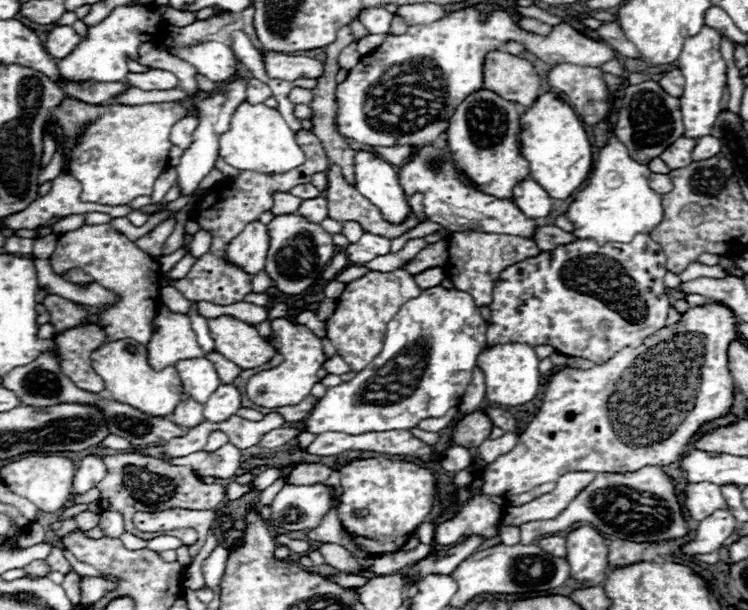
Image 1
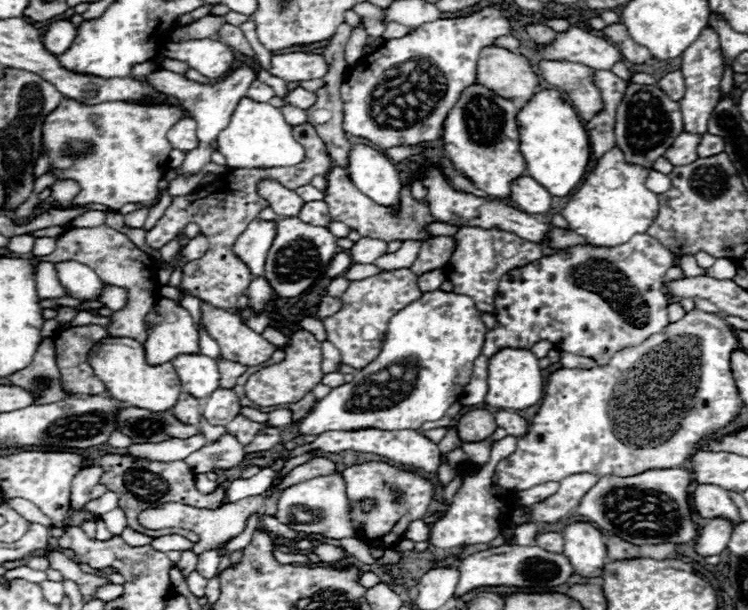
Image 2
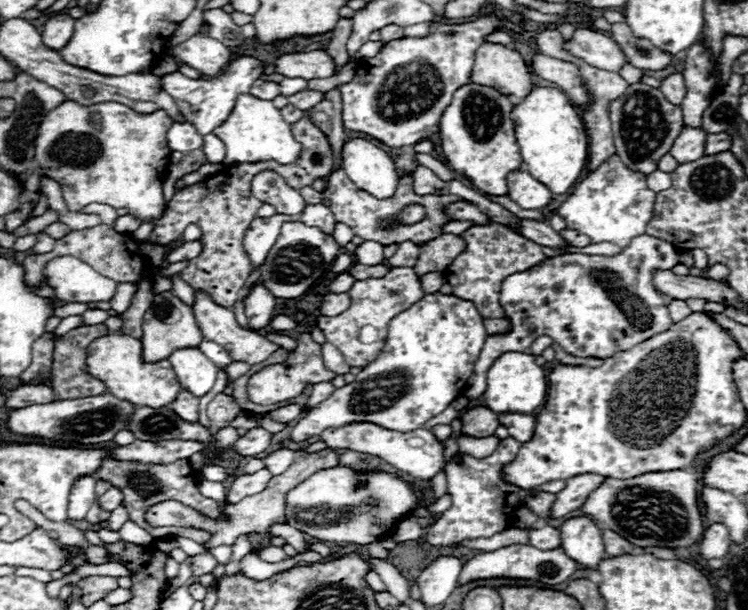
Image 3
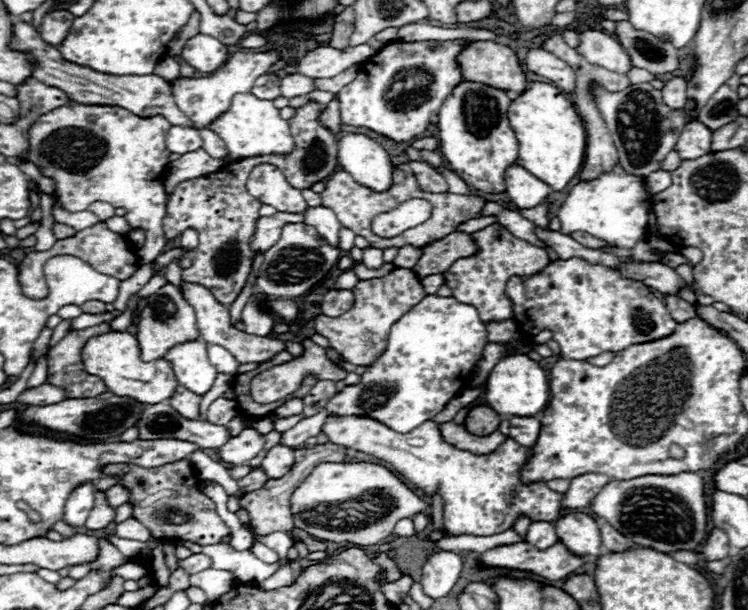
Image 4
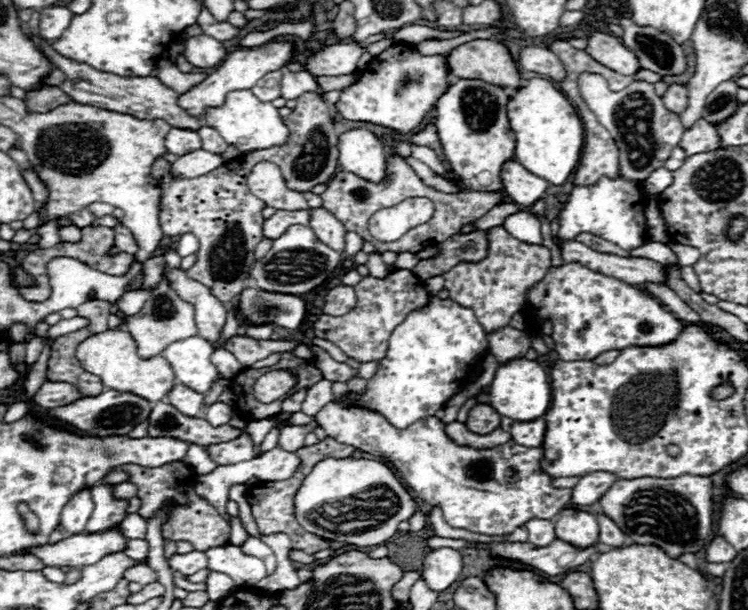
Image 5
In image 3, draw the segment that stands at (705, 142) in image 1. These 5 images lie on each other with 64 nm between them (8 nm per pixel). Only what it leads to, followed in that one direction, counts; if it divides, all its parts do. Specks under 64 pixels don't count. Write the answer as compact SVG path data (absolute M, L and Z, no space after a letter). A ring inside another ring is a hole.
M720 132L720 134L710 134L708 136L708 144L704 154L718 154L718 152L726 152L732 146L732 136L728 132Z

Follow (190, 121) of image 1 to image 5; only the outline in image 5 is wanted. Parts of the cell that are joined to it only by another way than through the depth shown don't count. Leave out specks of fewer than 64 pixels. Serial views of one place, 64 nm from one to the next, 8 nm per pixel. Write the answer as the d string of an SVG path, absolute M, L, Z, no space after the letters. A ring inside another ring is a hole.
M172 128L164 140L164 146L170 154L184 156L188 152L200 150L200 136L198 132L188 132L182 128Z

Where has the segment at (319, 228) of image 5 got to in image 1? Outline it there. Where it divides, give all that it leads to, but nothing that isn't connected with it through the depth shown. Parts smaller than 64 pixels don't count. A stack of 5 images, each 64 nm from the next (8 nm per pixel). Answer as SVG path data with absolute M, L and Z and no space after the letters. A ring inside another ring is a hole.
M320 196L320 198L312 198L312 200L304 200L298 208L298 214L304 216L308 222L314 222L314 224L320 224L326 216L328 216L328 206L326 206L326 200Z

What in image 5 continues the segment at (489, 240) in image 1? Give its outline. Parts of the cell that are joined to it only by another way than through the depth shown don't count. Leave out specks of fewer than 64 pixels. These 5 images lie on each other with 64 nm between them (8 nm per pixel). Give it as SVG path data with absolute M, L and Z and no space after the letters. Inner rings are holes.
M502 226L490 228L488 236L492 236L492 248L488 248L488 256L480 264L458 264L450 272L444 274L448 298L464 308L472 308L484 332L490 334L508 326L510 318L524 308L526 292L538 284L548 268L552 266L550 250L542 244L526 244L512 238Z

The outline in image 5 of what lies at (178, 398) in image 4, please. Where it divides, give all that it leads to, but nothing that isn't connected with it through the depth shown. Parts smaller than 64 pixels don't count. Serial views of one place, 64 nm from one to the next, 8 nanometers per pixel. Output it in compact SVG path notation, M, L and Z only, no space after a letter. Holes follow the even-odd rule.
M176 384L176 386L168 392L166 400L168 400L174 408L178 408L182 414L186 414L186 416L196 416L196 414L202 410L204 394L194 392L192 388L188 388L188 386L184 386L184 384Z

